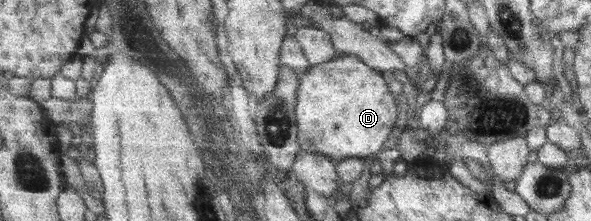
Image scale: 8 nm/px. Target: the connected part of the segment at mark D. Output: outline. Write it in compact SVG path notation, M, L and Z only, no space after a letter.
M341 54L334 60L311 66L299 77L296 114L299 128L298 138L302 149L328 155L336 163L348 157L371 161L385 149L384 144L394 124L398 122L398 106L396 106L397 96L390 92L390 86L382 78L380 71L357 56Z

